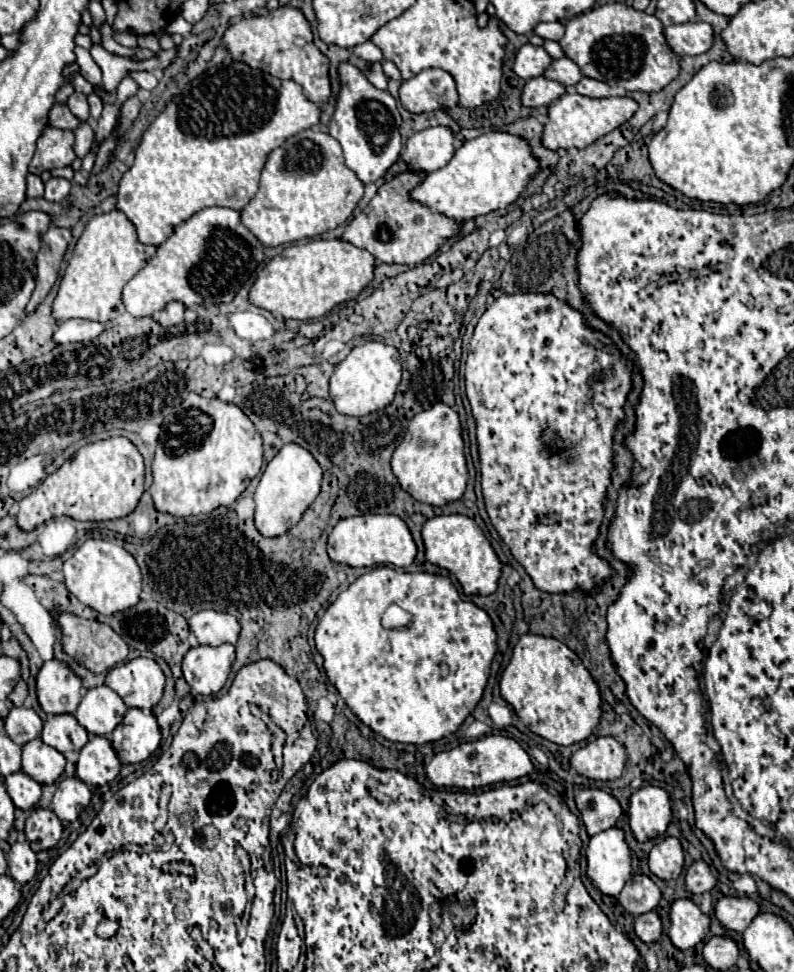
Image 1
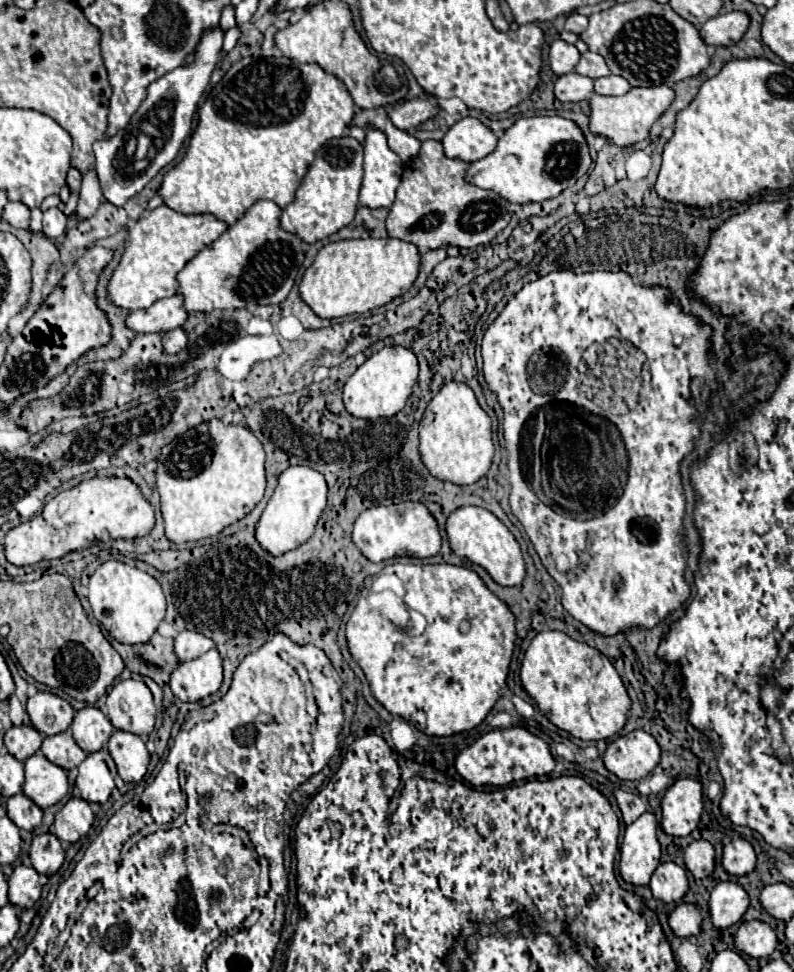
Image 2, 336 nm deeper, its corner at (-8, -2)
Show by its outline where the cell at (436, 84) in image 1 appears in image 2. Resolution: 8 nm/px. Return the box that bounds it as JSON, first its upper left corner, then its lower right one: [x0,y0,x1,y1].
[388,97,438,131]

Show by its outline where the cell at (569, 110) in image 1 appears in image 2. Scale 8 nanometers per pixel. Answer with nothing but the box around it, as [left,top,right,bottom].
[590,85,674,147]

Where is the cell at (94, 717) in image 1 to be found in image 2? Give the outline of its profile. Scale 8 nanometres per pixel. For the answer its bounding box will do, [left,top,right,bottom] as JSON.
[72,705,114,753]

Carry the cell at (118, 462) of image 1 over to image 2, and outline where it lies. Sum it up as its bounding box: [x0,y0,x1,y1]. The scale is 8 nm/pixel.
[4,477,154,565]

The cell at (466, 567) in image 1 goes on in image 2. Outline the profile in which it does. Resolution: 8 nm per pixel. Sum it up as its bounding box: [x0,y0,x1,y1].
[446,505,526,587]

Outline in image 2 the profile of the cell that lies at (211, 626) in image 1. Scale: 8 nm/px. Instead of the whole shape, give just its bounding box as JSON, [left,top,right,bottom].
[174,631,214,663]

